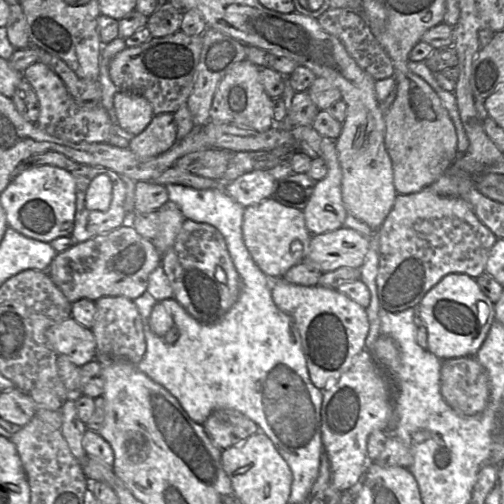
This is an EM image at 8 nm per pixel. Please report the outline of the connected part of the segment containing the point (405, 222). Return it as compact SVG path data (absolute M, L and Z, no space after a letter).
M429 187L408 195L397 194L391 211L376 232L379 245L377 274L379 305L392 313L417 308L426 293L450 273L462 273L477 278L485 272L489 251L498 239L479 220L468 202L457 197L440 196Z

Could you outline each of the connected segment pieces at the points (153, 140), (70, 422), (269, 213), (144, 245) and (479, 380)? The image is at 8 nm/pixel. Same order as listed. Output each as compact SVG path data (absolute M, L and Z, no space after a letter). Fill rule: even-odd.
M173 113L154 115L149 125L139 134L130 136L128 148L142 158L155 157L169 150L177 141L177 126Z
M71 400L63 401L60 414L62 418L61 434L67 442L71 454L80 462L86 455L82 446L82 439L87 430L86 425L77 417L75 402Z
M272 198L245 207L242 223L243 240L251 257L268 278L280 278L293 266L307 257L312 234L309 232L304 212L284 206ZM299 241L304 251L293 252L291 246Z
M126 223L108 234L75 243L68 250L57 253L46 272L70 303L83 298L96 301L104 296L123 296L134 300L146 291L149 275L161 265L161 260L162 255L153 242L142 237L130 223Z
M475 356L442 360L440 391L444 401L461 416L474 416L488 403L489 379Z

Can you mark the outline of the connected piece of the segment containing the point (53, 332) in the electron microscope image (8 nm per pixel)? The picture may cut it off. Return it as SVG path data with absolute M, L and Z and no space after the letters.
M72 317L50 326L45 334L57 355L67 356L79 367L96 358L96 343L91 329Z

